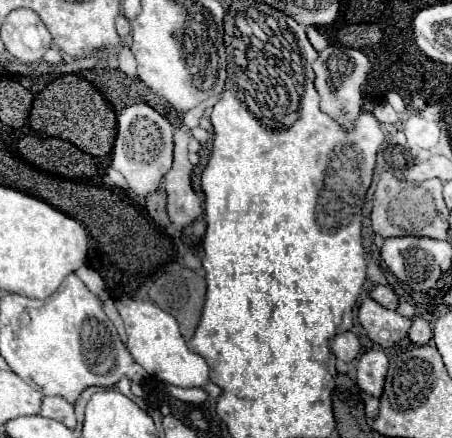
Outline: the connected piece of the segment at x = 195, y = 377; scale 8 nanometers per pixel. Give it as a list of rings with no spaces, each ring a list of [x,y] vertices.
[[[129,297],[119,299],[117,307],[125,321],[127,347],[135,361],[149,375],[175,387],[203,387],[209,381],[207,361],[201,355],[189,351],[185,339],[179,333],[179,325],[171,313],[165,313],[151,301],[135,301]]]

